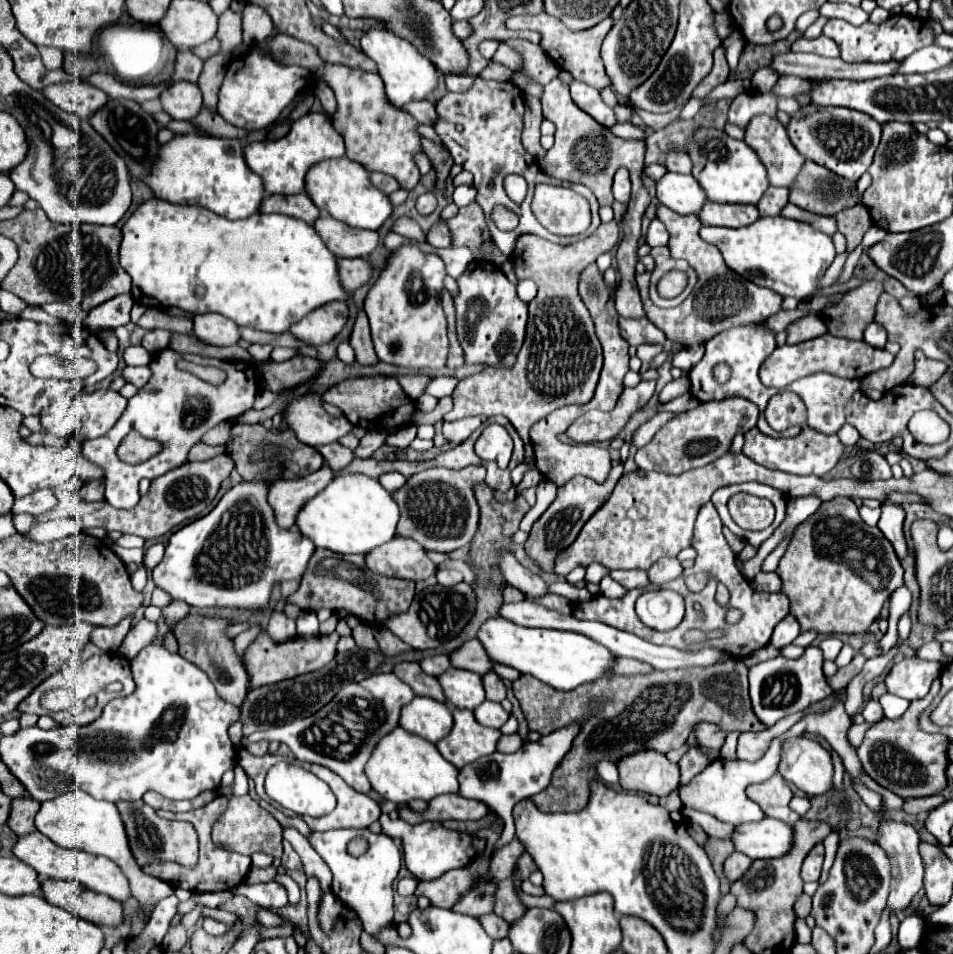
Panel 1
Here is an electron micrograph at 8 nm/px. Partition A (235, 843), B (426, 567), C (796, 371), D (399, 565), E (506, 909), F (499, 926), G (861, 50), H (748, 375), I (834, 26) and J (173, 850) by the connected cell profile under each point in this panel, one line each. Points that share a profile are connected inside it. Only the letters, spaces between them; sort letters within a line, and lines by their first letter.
A
B D
C
E
F
G I
H
J

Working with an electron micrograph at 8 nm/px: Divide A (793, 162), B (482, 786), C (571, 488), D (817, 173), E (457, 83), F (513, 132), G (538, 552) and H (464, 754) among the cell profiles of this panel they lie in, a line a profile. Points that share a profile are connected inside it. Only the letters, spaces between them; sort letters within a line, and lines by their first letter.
A
B
C G
D
E
F
H

